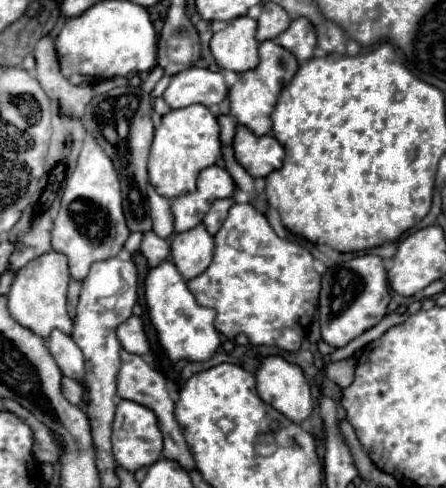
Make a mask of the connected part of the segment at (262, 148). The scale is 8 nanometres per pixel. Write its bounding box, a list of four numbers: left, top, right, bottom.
[234,124,284,178]

